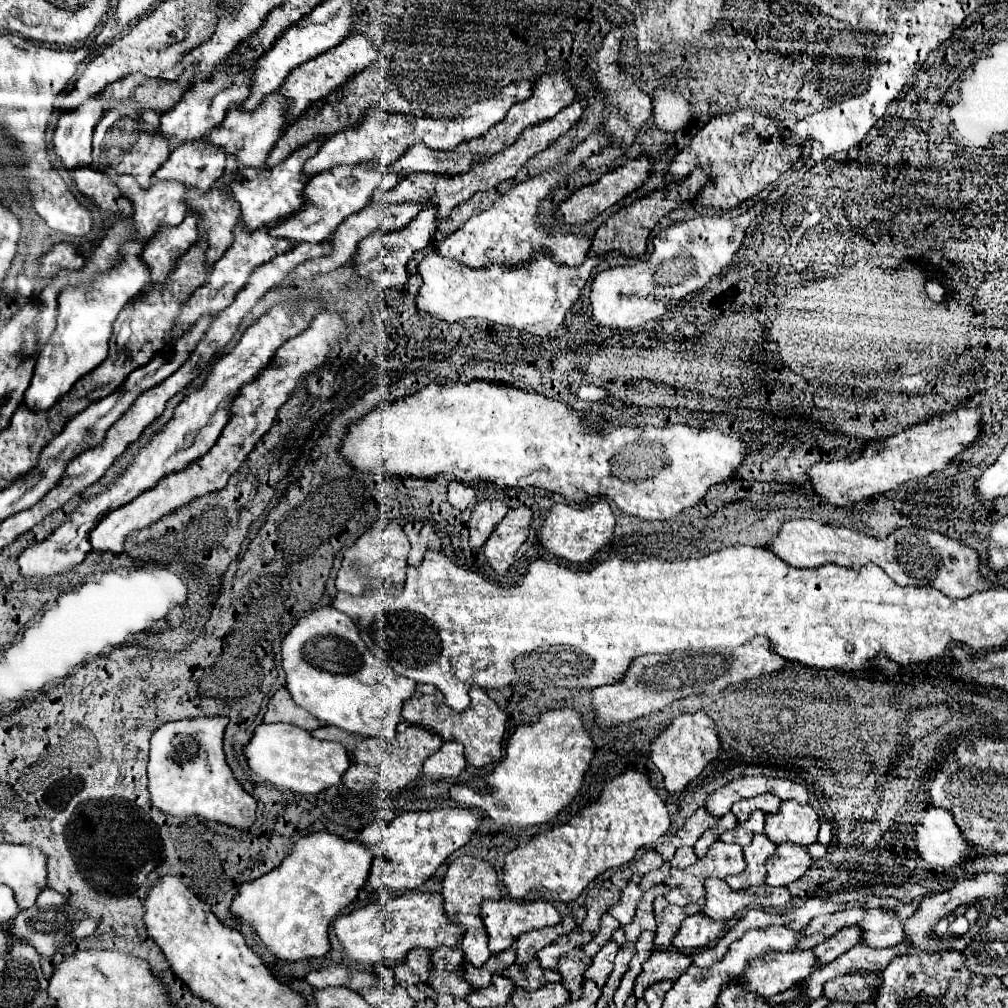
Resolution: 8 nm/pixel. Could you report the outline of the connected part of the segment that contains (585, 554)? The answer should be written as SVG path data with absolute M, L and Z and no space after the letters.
M599 500L597 504L583 510L573 508L569 504L555 504L541 528L541 544L555 556L581 564L587 562L595 552L599 552L611 540L613 528L615 528L615 518L605 500Z

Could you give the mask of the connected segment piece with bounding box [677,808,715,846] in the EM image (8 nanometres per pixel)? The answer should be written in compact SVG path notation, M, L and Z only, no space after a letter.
M699 808L699 810L693 812L693 814L685 820L685 824L677 830L677 842L679 842L681 846L693 846L695 840L699 840L699 836L701 836L705 830L713 828L713 826L715 826L715 818L709 816L709 814L705 812L705 808Z

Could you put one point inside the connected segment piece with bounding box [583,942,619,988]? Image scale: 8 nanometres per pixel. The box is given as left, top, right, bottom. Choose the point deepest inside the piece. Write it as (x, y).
(600, 967)

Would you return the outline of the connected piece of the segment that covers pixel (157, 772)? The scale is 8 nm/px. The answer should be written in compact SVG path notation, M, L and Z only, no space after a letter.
M201 716L167 722L153 732L147 772L155 808L177 818L203 816L235 828L249 828L255 822L257 802L243 790L225 758L223 736L227 724L227 716Z

